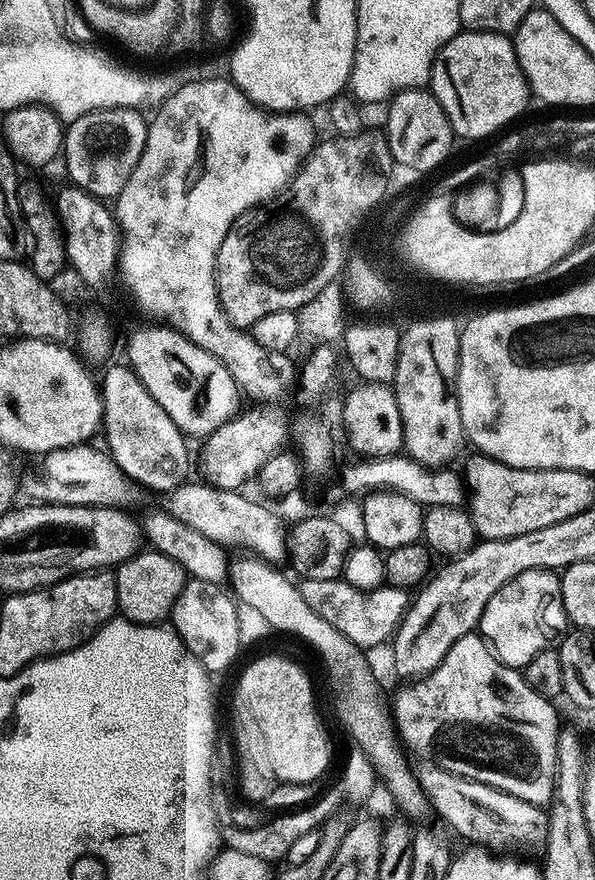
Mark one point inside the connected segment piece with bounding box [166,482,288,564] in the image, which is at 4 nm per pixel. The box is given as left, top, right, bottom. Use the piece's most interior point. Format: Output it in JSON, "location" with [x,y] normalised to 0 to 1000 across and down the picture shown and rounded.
{"location":[361,582]}

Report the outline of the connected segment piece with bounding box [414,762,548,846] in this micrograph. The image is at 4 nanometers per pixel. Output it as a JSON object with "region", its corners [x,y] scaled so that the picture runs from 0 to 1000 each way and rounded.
{"region":[[[706,866],[697,869],[699,885],[706,888],[706,899],[726,913],[726,918],[755,936],[761,947],[768,945],[776,953],[800,961],[835,961],[834,959],[861,959],[866,956],[891,961],[908,961],[908,949],[921,951],[918,923],[906,914],[892,914],[877,907],[864,907],[864,902],[850,902],[835,895],[817,893],[810,889],[785,886],[780,882],[763,880],[743,870],[724,866]]]}

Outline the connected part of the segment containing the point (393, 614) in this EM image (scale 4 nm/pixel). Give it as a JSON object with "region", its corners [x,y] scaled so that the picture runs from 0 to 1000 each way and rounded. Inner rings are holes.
{"region":[[[511,657],[503,660],[501,667],[508,680],[514,680],[514,689],[521,689],[534,702],[548,702],[561,716],[578,720],[588,730],[598,731],[610,739],[624,739],[637,732],[650,733],[672,713],[689,685],[687,674],[681,669],[640,666],[617,673],[588,666],[588,661],[575,657],[545,660]]]}

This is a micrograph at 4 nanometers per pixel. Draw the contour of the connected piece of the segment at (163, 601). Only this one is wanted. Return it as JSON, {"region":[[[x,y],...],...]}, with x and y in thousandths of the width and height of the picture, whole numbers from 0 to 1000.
{"region":[[[261,625],[230,626],[215,636],[192,645],[195,657],[195,689],[200,699],[227,709],[267,709],[281,706],[289,698],[299,675],[306,675],[313,663],[313,651],[292,634]]]}

